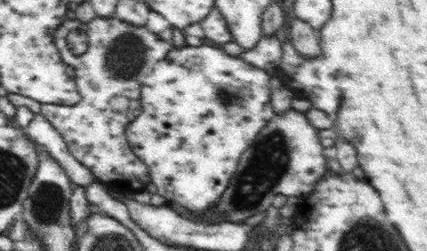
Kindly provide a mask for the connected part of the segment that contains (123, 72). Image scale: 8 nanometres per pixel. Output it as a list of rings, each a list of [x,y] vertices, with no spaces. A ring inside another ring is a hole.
[[[113,16],[109,19],[96,17],[92,22],[84,24],[76,19],[66,19],[63,25],[56,31],[54,41],[61,54],[64,64],[72,66],[75,70],[75,84],[81,100],[74,105],[41,104],[41,114],[60,133],[66,142],[70,154],[85,165],[99,181],[106,187],[117,191],[130,193],[143,190],[148,182],[151,182],[148,166],[133,152],[132,146],[125,137],[128,125],[140,113],[140,101],[138,101],[138,81],[146,71],[152,69],[152,65],[166,57],[166,53],[172,51],[172,40],[162,40],[146,26],[132,26]],[[74,30],[80,30],[88,37],[88,50],[83,55],[68,53],[66,44],[67,35]]]

